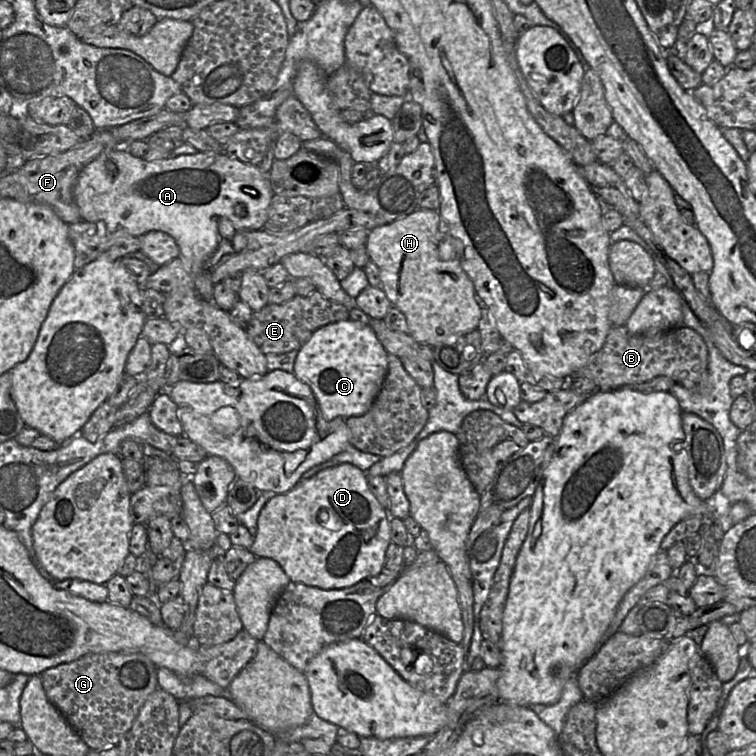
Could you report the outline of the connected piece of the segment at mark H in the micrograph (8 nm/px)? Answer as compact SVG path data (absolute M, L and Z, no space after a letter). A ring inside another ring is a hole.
M418 208L411 214L403 218L397 219L392 223L387 223L375 227L369 232L368 239L366 241L366 250L369 255L369 258L377 265L379 269L379 277L382 281L382 290L386 294L389 301L392 303L392 306L399 309L406 317L406 321L409 327L409 334L411 335L411 337L415 341L421 344L427 344L431 347L435 347L436 345L439 345L445 342L447 339L455 337L457 335L461 335L461 334L469 333L473 330L477 330L481 318L481 308L479 307L475 299L476 290L474 284L472 280L469 278L469 276L466 274L466 272L463 270L463 268L461 267L460 260L458 258L455 258L444 261L439 257L438 246L443 235L448 235L448 234L444 231L444 223L439 214L439 211L432 209Z

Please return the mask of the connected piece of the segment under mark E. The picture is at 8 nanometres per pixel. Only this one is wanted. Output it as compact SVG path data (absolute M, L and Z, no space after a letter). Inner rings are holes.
M315 290L308 296L295 295L285 303L267 304L261 310L253 312L246 333L264 354L282 354L299 350L317 329L348 319L349 310L344 305Z

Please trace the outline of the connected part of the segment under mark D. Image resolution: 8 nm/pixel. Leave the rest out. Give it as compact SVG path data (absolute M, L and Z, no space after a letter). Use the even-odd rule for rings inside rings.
M342 463L321 470L309 479L300 480L290 491L276 494L267 501L259 513L257 533L249 550L256 557L265 557L275 560L292 582L298 582L325 590L347 588L368 577L375 577L383 571L386 550L391 543L390 518L391 516L389 515L388 510L382 507L371 492L368 485L367 473L351 463Z

